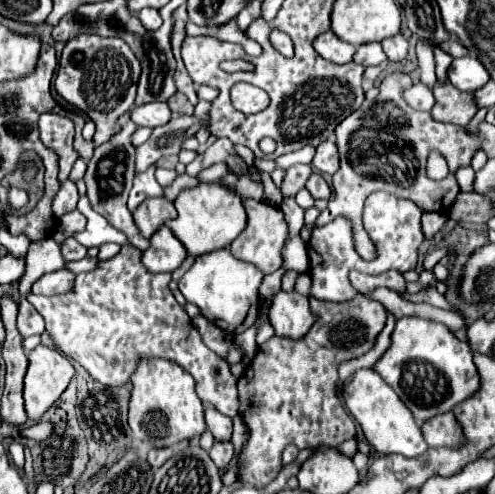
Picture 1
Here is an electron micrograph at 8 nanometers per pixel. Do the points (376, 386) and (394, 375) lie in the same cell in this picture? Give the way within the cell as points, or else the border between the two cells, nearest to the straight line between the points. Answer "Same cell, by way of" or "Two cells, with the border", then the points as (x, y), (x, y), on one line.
Two cells, with the border (373, 368), (408, 406), (416, 423), (421, 426)

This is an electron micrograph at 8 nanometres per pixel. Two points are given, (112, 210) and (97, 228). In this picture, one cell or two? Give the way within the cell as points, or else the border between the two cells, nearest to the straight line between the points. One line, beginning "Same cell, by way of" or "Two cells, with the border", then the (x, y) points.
Two cells, with the border (87, 194), (94, 211), (105, 217), (106, 221), (118, 229), (118, 231), (125, 233), (132, 246)

